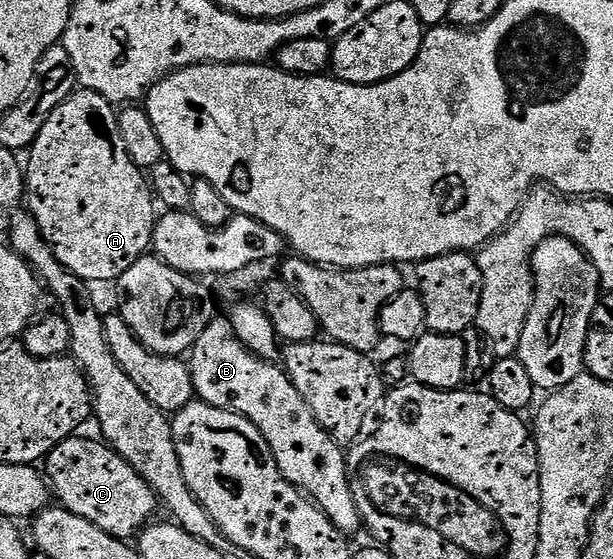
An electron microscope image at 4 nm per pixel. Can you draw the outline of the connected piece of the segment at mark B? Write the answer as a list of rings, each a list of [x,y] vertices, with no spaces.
[[[227,318],[211,320],[188,353],[187,363],[194,382],[195,396],[200,403],[210,404],[219,410],[227,410],[247,418],[247,422],[251,422],[251,426],[255,426],[255,430],[263,434],[267,446],[271,446],[275,466],[279,466],[287,482],[301,489],[318,508],[323,510],[323,514],[327,514],[327,518],[331,518],[331,522],[340,532],[354,534],[353,532],[362,531],[361,515],[355,506],[355,498],[351,494],[349,485],[346,453],[342,445],[336,444],[327,434],[327,430],[319,426],[315,414],[311,414],[311,406],[303,402],[303,394],[295,390],[284,367],[261,360],[250,348],[246,348],[245,343],[237,336],[233,323]]]

